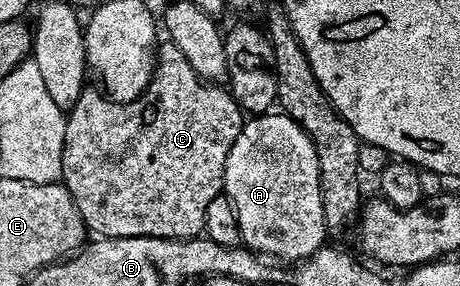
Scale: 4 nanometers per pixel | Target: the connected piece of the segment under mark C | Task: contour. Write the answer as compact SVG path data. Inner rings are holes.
M173 43L159 44L156 49L154 62L154 76L146 92L137 101L129 103L115 103L107 99L97 88L87 87L82 91L82 97L66 113L64 127L64 155L62 156L62 180L66 190L72 195L76 207L82 216L82 222L91 234L99 238L104 237L167 237L177 241L185 241L187 237L199 236L206 228L206 212L208 203L216 199L223 192L222 176L224 163L228 159L228 151L232 151L232 143L236 143L236 135L240 135L244 124L244 111L236 103L229 88L218 83L207 83L192 71L192 63L184 59L180 47Z

